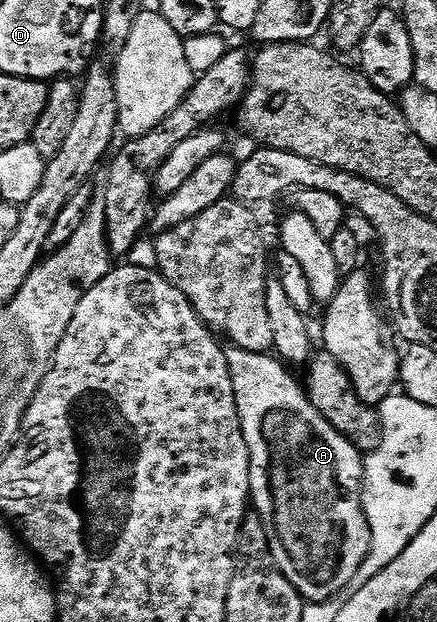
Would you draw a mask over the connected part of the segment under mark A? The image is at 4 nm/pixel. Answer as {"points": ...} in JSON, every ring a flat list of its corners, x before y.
{"points":[[228,346,226,353,233,393,237,397,237,413,241,417,245,445,249,445,250,502,254,514,265,525,269,549,281,573,285,573,304,600,324,603,342,593,349,581,353,581,371,548,369,521,363,512,364,456,313,409,304,384,300,380,298,383,274,354,249,353,233,346]]}

